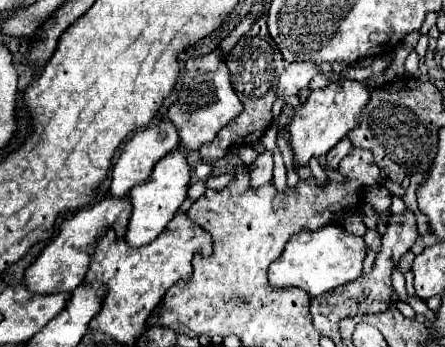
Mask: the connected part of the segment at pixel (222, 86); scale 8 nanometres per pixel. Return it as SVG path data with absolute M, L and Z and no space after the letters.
M220 50L210 52L204 58L194 58L186 62L186 78L182 86L194 86L194 90L184 88L180 92L180 98L176 104L170 106L168 116L174 122L178 136L180 136L180 146L190 148L190 150L200 150L200 146L212 142L212 138L218 134L222 126L226 126L232 118L236 118L242 112L242 102L232 90L230 84L230 74L224 64L224 58L220 56Z

